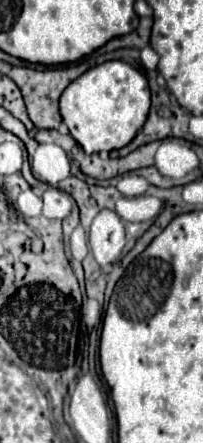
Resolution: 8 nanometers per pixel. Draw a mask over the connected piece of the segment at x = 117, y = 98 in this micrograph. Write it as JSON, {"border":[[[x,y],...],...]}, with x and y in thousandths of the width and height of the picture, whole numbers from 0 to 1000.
{"border":[[[537,135],[438,153],[409,163],[409,172],[389,172],[389,181],[360,181],[330,194],[330,208],[310,208],[291,221],[310,275],[330,280],[340,302],[429,348],[626,330],[714,280],[734,239],[744,212],[714,172],[596,135]]]}

